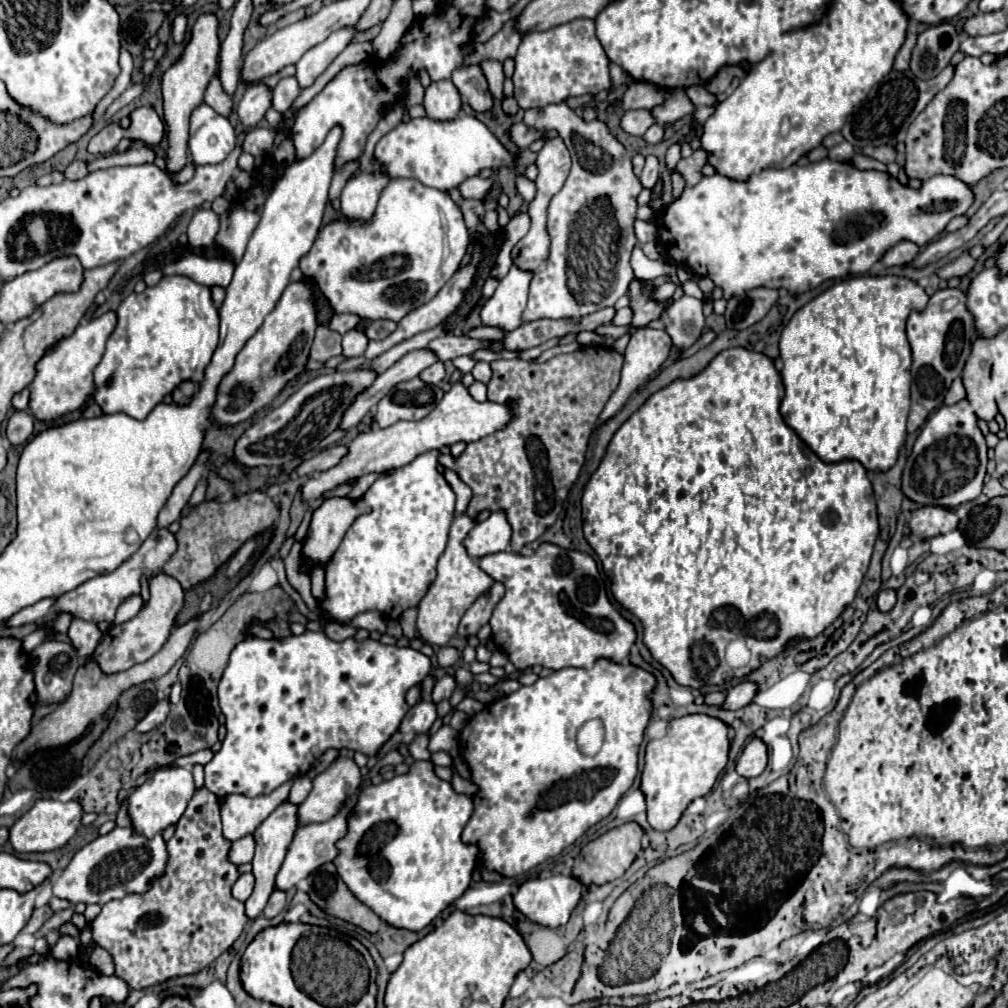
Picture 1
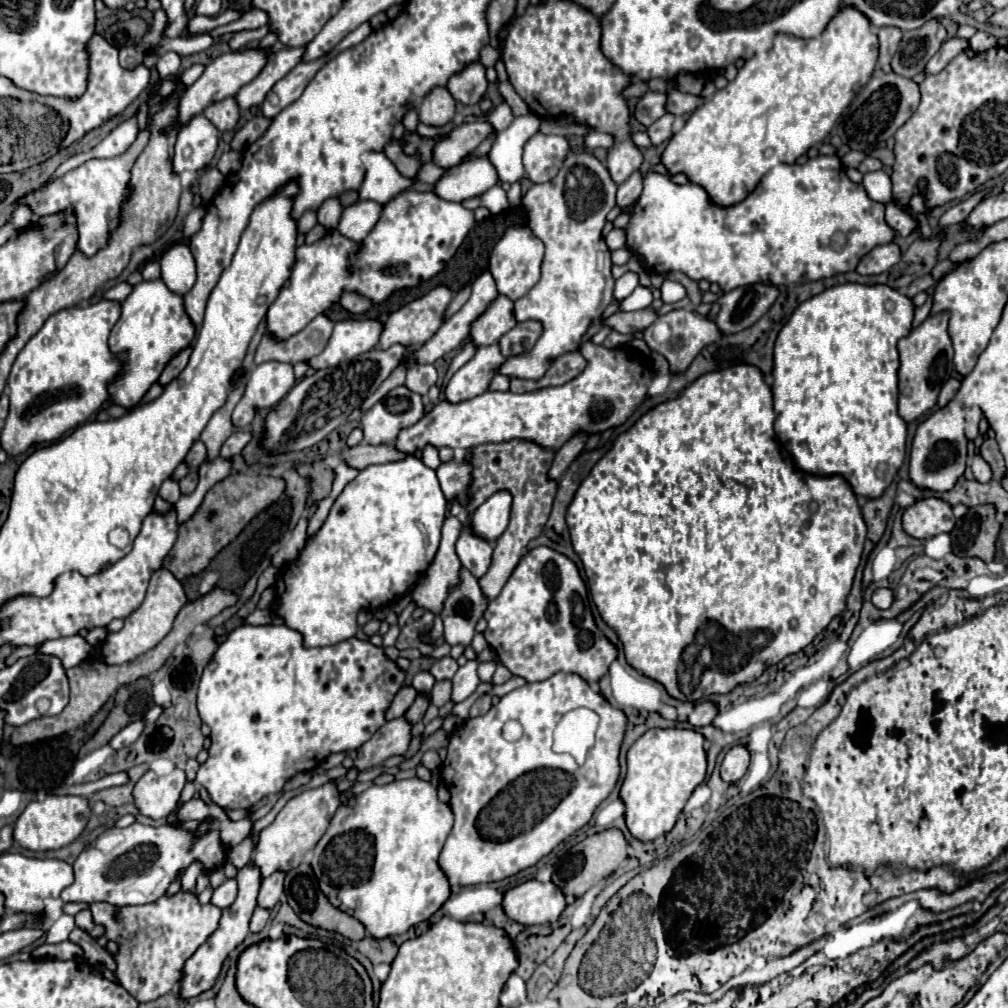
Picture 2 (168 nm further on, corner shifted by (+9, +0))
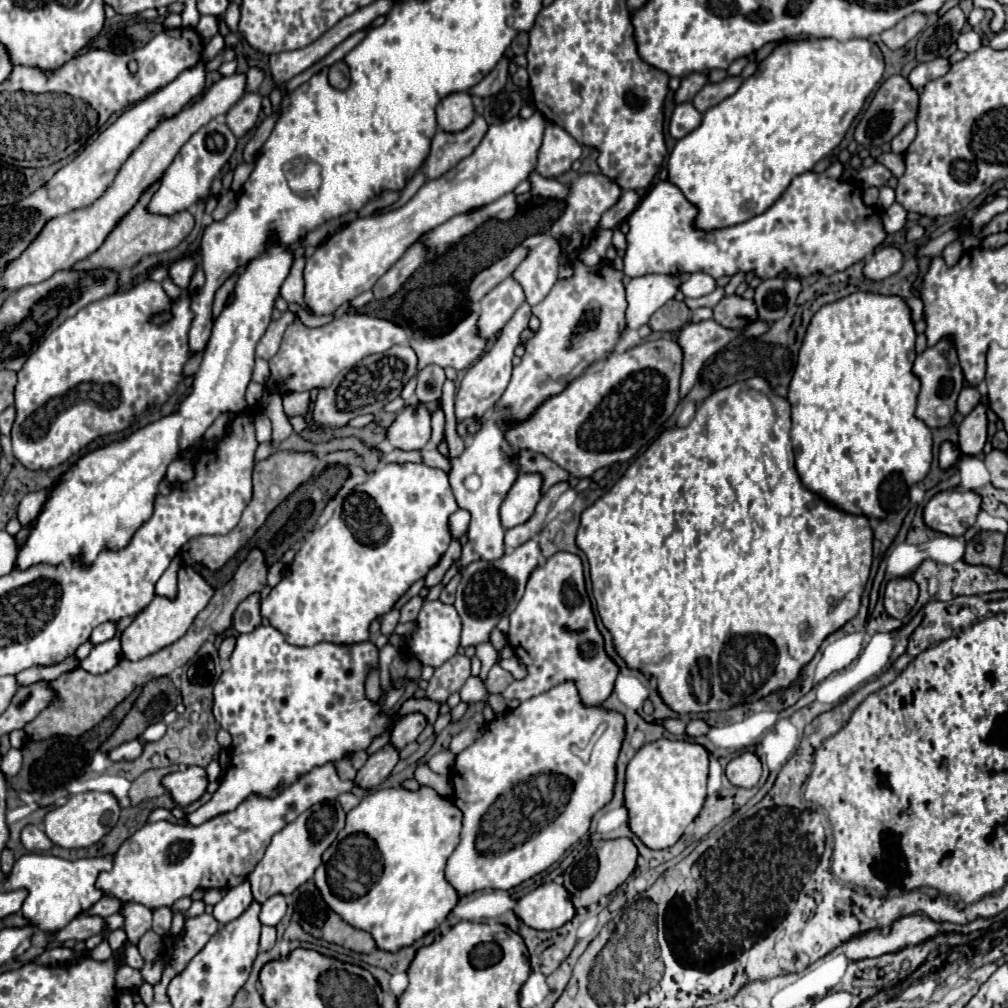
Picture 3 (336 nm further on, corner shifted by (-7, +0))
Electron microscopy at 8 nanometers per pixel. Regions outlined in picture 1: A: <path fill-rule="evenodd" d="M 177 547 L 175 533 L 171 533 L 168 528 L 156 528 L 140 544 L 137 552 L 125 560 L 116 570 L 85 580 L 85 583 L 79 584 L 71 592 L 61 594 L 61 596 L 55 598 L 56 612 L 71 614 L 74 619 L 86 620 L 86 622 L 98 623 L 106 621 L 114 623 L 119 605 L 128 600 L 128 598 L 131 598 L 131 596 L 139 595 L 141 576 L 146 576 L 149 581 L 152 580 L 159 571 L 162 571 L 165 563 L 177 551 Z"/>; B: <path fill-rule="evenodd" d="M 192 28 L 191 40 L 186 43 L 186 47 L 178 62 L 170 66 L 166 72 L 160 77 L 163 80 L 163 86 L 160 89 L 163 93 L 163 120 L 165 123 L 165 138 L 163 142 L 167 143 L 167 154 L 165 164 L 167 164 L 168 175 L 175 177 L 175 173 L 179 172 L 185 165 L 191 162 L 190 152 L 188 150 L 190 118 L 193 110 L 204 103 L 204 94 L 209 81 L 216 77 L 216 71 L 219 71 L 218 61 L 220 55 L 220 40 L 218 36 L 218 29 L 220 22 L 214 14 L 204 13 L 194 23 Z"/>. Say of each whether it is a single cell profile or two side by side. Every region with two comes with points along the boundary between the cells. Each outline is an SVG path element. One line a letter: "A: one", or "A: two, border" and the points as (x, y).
A: one
B: one

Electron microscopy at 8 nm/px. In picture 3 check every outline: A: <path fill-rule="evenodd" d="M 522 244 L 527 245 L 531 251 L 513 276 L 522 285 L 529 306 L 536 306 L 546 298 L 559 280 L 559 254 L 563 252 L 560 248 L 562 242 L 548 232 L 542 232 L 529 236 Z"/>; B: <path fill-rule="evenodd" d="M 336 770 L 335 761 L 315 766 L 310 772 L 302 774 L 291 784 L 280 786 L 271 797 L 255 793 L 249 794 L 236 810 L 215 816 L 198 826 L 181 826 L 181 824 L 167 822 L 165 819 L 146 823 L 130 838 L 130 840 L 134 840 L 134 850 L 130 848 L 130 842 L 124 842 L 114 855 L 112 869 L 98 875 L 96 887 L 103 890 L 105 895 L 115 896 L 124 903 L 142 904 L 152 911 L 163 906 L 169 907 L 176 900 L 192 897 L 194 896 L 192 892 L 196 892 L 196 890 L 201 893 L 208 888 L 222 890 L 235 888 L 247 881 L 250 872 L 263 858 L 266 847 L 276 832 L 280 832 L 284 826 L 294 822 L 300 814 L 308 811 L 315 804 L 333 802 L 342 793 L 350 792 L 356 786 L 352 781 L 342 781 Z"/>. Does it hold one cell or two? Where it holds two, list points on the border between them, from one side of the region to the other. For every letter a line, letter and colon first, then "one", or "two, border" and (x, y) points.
A: one
B: one

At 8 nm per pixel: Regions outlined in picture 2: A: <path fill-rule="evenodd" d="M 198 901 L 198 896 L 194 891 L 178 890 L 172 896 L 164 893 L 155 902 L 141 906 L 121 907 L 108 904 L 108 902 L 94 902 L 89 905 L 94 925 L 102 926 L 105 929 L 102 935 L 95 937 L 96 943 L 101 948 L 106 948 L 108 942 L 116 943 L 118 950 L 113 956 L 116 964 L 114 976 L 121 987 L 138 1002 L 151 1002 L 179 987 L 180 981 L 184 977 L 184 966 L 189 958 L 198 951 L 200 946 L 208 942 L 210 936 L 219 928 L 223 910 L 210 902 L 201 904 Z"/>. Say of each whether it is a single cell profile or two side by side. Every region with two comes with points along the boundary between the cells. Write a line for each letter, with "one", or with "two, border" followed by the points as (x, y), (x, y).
A: one

